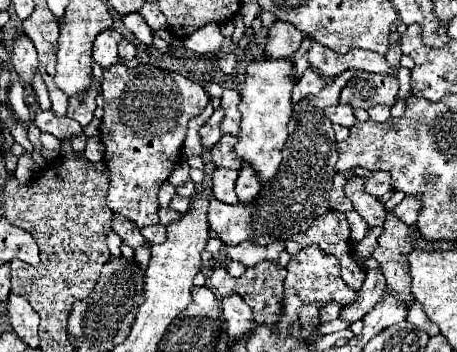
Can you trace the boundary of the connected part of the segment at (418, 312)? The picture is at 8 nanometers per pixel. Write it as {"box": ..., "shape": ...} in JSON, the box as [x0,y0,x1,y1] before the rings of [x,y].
{"box":[407,302,439,336],"shape":[[[415,302],[411,308],[409,308],[409,314],[407,314],[407,320],[411,322],[411,324],[415,324],[417,328],[423,328],[429,336],[435,336],[435,334],[439,334],[439,328],[431,322],[431,318],[427,318],[427,314],[423,312],[423,308],[421,308],[421,304],[419,302]]]}

